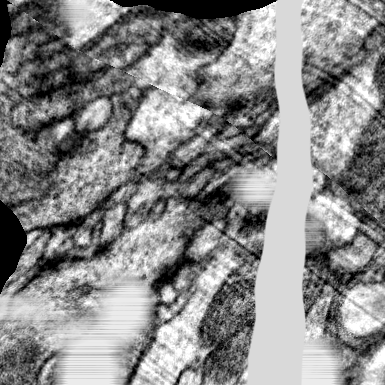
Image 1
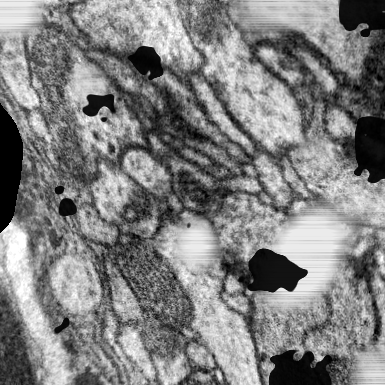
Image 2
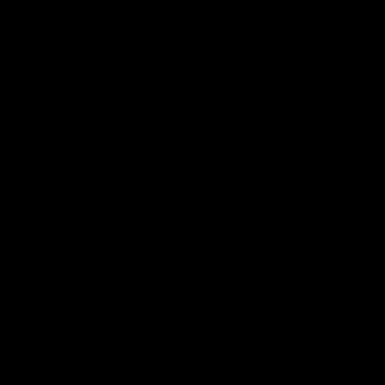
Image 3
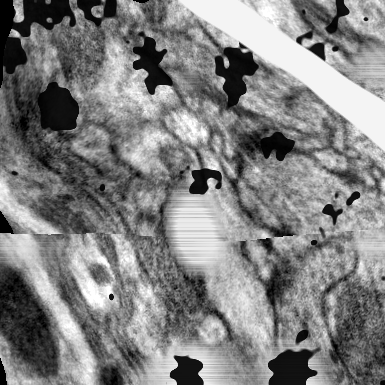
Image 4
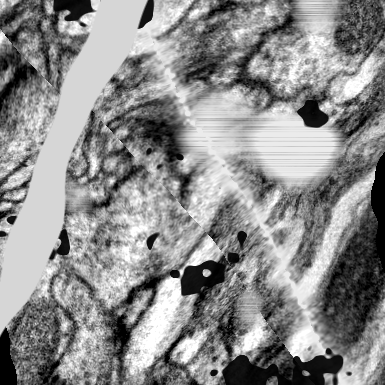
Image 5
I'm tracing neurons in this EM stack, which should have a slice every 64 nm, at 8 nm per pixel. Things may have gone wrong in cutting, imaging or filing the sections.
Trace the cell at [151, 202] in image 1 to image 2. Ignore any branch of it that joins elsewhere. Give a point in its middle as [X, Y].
[269, 176]

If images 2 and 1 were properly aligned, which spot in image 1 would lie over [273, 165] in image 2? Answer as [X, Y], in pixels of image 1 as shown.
[153, 165]

